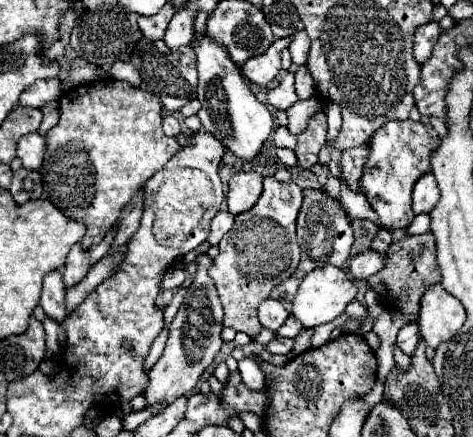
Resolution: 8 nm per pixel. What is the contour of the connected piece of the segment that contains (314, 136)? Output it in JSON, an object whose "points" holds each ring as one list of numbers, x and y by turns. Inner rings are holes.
{"points":[[317,112,311,116,307,128,297,134,297,162,301,168,313,168,319,162,319,150,325,144,327,134,327,116,325,112]]}

